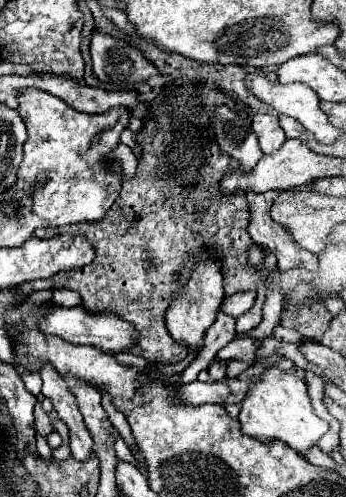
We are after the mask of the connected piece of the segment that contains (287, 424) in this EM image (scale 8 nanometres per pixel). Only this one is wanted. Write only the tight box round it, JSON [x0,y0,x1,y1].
[239,368,329,454]

